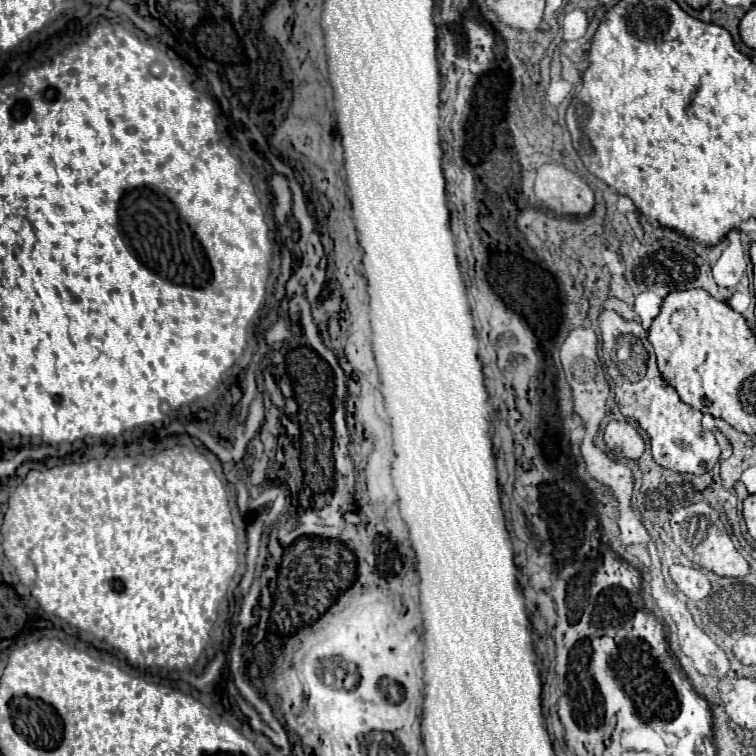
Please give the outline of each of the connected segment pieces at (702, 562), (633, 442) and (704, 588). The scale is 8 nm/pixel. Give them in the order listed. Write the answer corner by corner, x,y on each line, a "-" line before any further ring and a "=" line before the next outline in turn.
697,502
685,508
679,508
671,518
673,540
681,548
681,552
695,564
715,572
717,576
727,578
743,578
749,574
749,562
737,552
733,540
729,538
719,512
709,502
=
609,422
605,428
605,444
617,456
637,460
645,452
645,442
629,422
=
671,566
669,574
673,578
673,582
677,584
677,588
693,602
709,598
711,596
711,580
707,578
707,574
701,568
693,568
693,566

